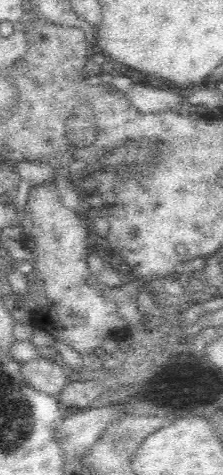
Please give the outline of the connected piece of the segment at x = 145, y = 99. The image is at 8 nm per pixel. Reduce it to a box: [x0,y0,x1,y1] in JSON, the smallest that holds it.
[124,83,184,113]

